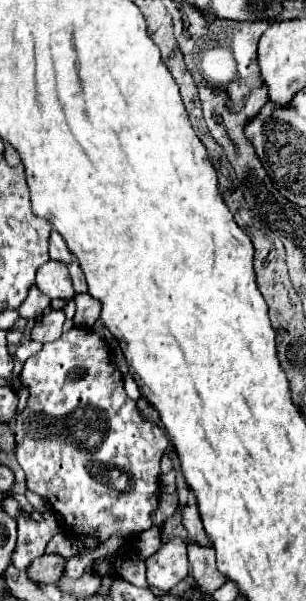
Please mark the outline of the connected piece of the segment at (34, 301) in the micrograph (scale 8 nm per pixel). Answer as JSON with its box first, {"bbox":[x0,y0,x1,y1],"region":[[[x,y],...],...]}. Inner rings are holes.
{"bbox":[18,285,50,319],"region":[[[32,285],[26,301],[18,309],[18,315],[24,317],[24,319],[36,319],[48,309],[48,305],[50,305],[50,297],[42,295],[42,291],[36,285]]]}

